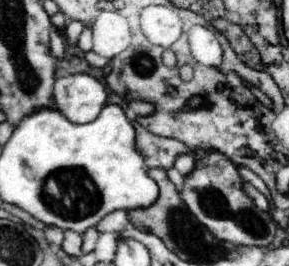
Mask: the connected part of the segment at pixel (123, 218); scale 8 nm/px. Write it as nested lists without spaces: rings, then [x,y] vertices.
[[[123,210],[109,212],[109,214],[97,224],[97,230],[99,230],[99,232],[117,232],[117,234],[121,234],[125,228],[129,228],[129,218],[127,218],[127,212],[123,212]]]

